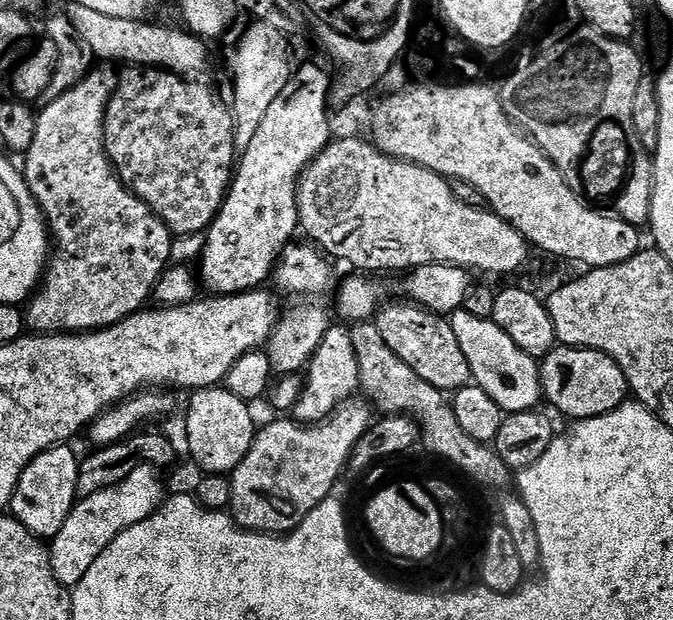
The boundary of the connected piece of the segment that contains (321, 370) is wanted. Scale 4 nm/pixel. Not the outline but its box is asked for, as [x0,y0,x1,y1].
[291,323,360,424]

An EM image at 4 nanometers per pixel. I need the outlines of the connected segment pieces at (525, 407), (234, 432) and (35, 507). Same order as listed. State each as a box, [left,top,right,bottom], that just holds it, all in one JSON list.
[[450,311,541,414],[188,386,258,474],[10,446,80,538]]

